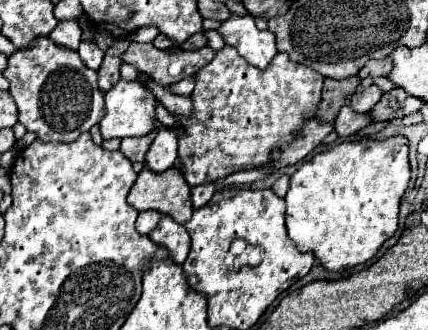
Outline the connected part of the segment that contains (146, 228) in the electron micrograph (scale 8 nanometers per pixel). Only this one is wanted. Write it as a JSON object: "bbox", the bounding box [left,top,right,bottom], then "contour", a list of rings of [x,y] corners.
{"bbox":[136,210,160,234],"contour":[[[154,210],[140,212],[140,216],[136,220],[136,230],[140,234],[150,234],[158,226],[158,220],[160,220],[160,212],[154,212]]]}

